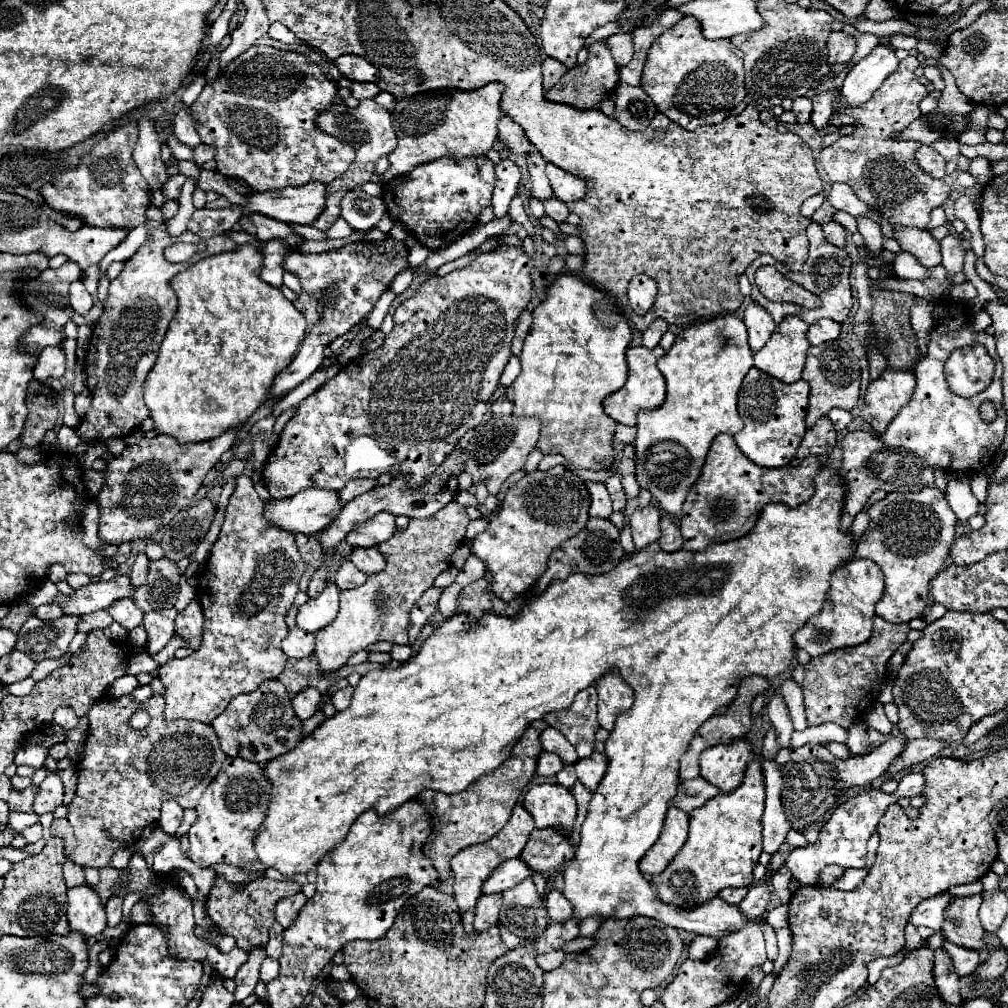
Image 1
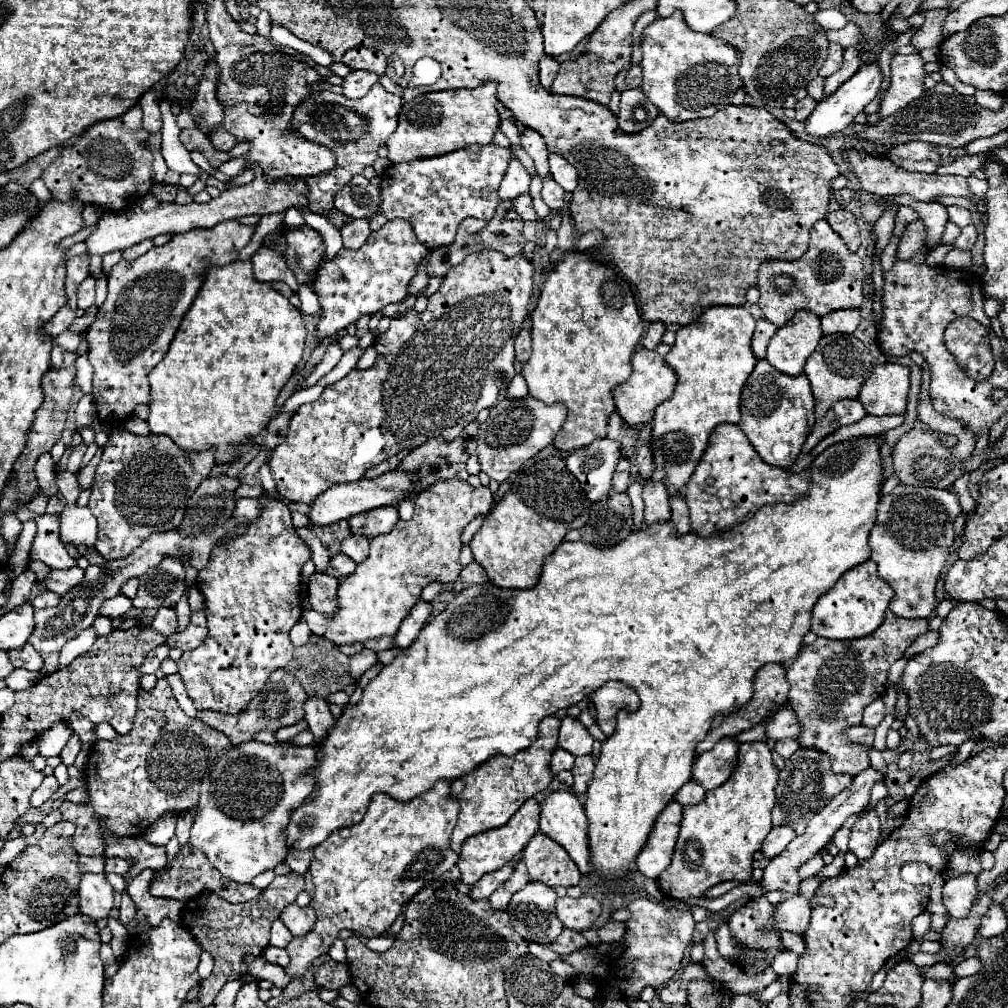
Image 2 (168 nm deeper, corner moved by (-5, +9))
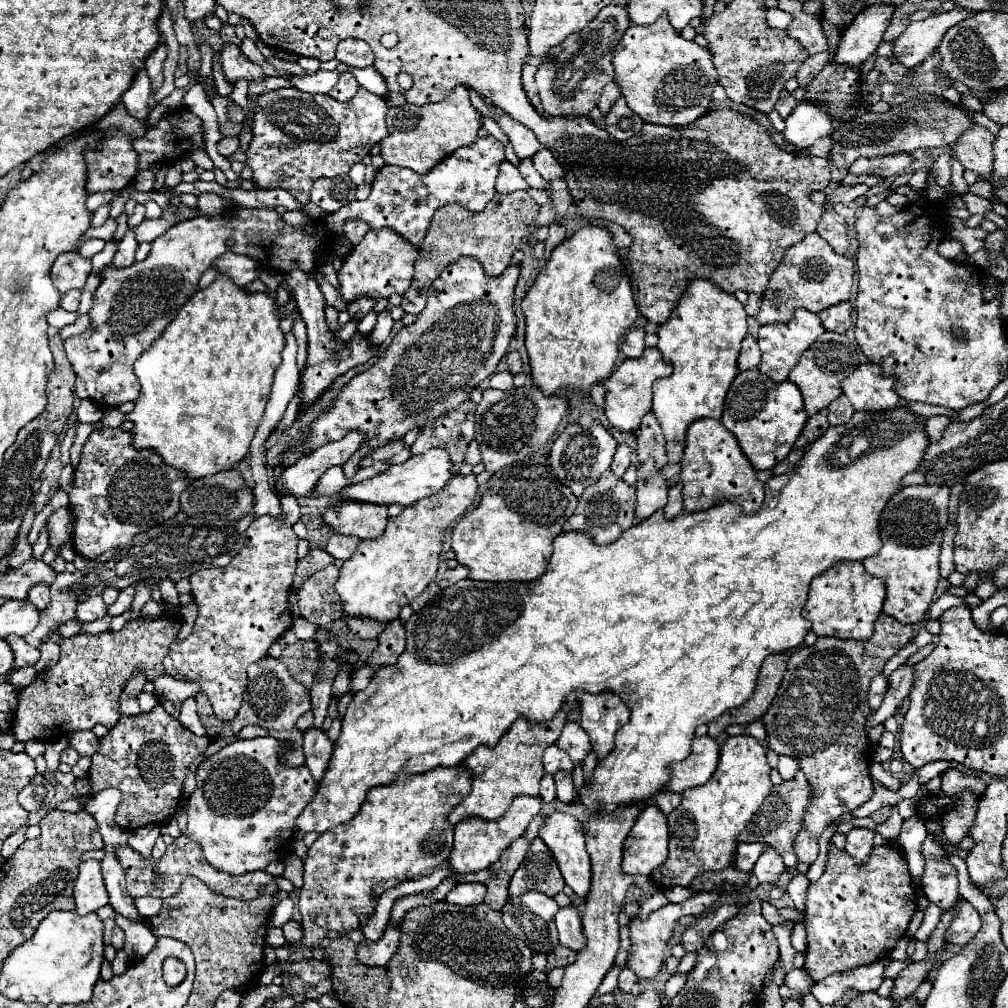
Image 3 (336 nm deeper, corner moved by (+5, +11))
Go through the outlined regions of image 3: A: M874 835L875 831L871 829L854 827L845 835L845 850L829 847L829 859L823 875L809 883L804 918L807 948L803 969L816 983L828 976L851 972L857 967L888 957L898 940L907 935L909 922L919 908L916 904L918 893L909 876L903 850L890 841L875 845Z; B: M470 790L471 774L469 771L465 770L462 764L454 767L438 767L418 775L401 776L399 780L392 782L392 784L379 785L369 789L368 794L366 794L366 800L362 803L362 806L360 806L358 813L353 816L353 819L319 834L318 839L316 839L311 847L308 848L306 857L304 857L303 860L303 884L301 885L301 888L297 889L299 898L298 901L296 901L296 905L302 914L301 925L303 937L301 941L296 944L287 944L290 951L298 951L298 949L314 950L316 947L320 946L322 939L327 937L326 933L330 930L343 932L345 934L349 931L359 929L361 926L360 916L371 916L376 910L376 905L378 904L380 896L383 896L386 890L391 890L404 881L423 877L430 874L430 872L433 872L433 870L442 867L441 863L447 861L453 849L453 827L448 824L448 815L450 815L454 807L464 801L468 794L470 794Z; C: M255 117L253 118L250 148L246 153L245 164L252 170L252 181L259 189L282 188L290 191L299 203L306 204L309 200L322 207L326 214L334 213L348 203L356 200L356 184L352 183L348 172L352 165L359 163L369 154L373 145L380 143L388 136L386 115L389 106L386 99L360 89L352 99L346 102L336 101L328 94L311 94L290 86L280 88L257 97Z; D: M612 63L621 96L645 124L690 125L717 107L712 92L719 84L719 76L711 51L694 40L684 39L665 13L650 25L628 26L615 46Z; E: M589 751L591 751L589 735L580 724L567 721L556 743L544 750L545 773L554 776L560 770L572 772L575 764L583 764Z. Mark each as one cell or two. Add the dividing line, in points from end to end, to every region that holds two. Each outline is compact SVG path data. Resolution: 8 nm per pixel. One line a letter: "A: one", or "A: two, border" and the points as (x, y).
A: two, border (874, 844), (871, 847), (867, 861), (860, 865), (845, 852), (845, 849)
B: one
C: two, border (347, 174), (339, 174), (330, 178), (325, 176), (318, 178), (311, 186), (310, 199)
D: one
E: two, border (554, 744), (559, 746), (574, 764)

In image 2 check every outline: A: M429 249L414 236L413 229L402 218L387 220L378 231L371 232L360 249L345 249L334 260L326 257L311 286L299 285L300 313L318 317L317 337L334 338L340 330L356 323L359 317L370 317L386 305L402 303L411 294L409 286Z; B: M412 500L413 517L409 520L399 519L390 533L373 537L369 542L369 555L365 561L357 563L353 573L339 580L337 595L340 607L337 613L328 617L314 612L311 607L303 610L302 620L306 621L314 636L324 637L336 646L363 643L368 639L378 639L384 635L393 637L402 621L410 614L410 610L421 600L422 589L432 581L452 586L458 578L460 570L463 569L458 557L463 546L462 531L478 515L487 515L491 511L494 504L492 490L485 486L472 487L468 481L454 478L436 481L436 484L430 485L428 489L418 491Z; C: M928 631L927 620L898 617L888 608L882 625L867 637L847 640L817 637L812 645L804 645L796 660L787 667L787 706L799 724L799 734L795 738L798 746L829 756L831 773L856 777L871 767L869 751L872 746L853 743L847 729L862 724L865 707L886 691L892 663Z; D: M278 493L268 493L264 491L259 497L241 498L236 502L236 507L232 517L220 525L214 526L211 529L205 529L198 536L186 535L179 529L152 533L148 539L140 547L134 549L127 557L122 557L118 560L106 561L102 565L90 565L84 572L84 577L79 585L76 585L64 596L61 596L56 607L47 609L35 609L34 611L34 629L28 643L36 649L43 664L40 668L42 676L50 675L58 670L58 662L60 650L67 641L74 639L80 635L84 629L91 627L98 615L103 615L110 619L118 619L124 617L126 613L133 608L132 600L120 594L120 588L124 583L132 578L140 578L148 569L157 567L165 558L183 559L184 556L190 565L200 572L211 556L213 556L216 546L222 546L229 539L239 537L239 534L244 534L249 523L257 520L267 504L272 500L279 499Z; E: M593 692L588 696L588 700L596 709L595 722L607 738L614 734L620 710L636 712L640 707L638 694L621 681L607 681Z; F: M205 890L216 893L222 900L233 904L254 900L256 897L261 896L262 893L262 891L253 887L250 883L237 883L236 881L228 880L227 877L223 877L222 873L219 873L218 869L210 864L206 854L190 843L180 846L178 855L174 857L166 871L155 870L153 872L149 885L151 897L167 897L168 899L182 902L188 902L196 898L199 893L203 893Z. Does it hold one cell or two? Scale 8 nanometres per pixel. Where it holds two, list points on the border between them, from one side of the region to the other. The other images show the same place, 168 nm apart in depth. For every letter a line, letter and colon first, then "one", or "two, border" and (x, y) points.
A: two, border (311, 286), (321, 307), (319, 317)
B: one
C: one
D: two, border (119, 594), (108, 598), (99, 607), (99, 613)
E: one
F: one

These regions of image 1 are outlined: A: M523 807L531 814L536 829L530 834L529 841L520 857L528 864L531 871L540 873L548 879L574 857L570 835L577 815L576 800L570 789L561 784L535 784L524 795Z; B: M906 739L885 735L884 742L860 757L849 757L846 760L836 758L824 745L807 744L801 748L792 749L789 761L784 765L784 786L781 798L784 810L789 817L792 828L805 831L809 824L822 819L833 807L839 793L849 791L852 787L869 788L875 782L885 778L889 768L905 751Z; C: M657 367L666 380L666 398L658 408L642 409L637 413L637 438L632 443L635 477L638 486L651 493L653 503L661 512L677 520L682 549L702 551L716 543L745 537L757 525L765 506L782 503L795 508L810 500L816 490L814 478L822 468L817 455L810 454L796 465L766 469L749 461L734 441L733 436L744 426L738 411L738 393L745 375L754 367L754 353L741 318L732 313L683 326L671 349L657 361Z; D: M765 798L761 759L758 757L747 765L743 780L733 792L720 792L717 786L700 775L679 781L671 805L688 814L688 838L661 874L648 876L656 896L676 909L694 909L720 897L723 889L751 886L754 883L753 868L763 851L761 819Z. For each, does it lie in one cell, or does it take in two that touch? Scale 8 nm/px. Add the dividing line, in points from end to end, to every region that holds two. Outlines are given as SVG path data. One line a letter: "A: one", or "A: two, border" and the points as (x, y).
A: two, border (536, 829), (554, 826), (558, 827), (568, 836)
B: one
C: two, border (732, 436), (721, 432), (711, 442), (700, 473), (686, 493), (680, 518), (677, 520)
D: two, border (719, 793), (705, 801), (688, 815)

